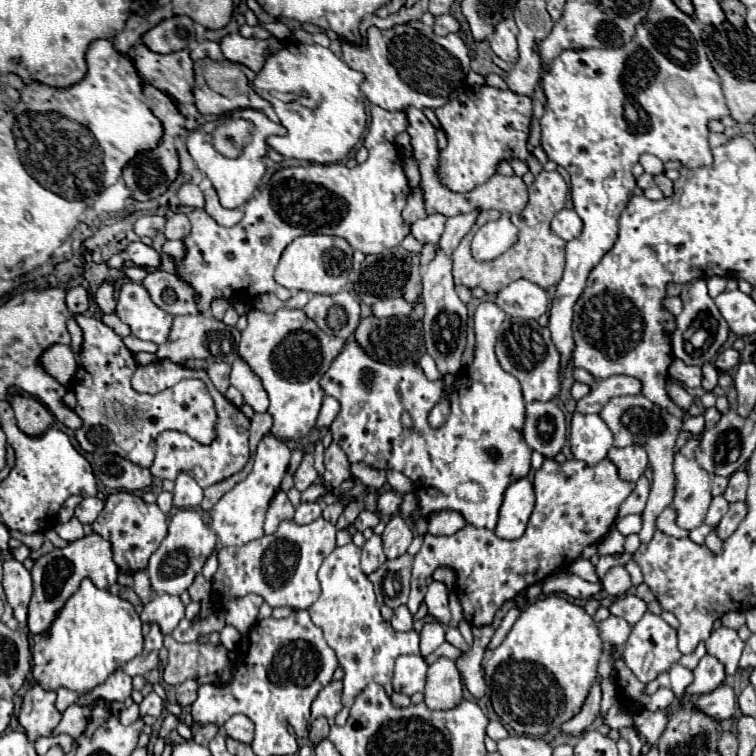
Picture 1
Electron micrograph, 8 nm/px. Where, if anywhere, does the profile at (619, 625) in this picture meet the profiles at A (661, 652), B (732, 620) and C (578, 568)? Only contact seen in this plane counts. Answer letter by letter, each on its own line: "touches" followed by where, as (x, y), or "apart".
A: touches (627, 640)
B: apart
C: apart

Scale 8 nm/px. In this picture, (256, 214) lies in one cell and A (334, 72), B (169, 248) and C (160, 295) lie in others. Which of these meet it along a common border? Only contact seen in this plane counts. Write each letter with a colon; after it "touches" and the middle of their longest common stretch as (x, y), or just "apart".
A: touches (363, 134)
B: touches (184, 251)
C: touches (192, 290)

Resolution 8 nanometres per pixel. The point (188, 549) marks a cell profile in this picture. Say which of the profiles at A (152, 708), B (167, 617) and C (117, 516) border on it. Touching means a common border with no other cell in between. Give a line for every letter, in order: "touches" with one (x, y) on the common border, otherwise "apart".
A: apart
B: touches (167, 593)
C: touches (160, 542)

